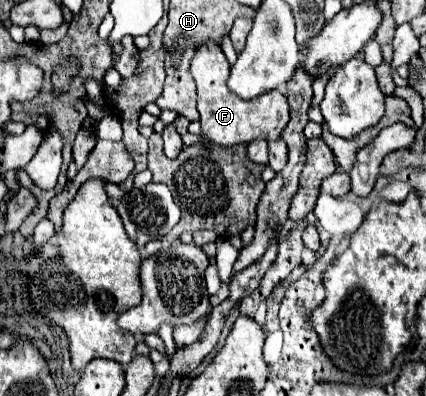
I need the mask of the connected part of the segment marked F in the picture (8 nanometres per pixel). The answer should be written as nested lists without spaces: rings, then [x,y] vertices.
[[[206,40],[204,44],[200,44],[200,48],[192,58],[190,74],[196,80],[196,88],[198,88],[198,112],[200,112],[204,138],[212,140],[218,146],[234,146],[242,142],[248,144],[258,138],[262,140],[280,138],[282,130],[290,120],[288,98],[278,90],[264,92],[262,96],[256,96],[252,100],[242,100],[234,92],[230,92],[226,86],[230,64],[214,40]]]

